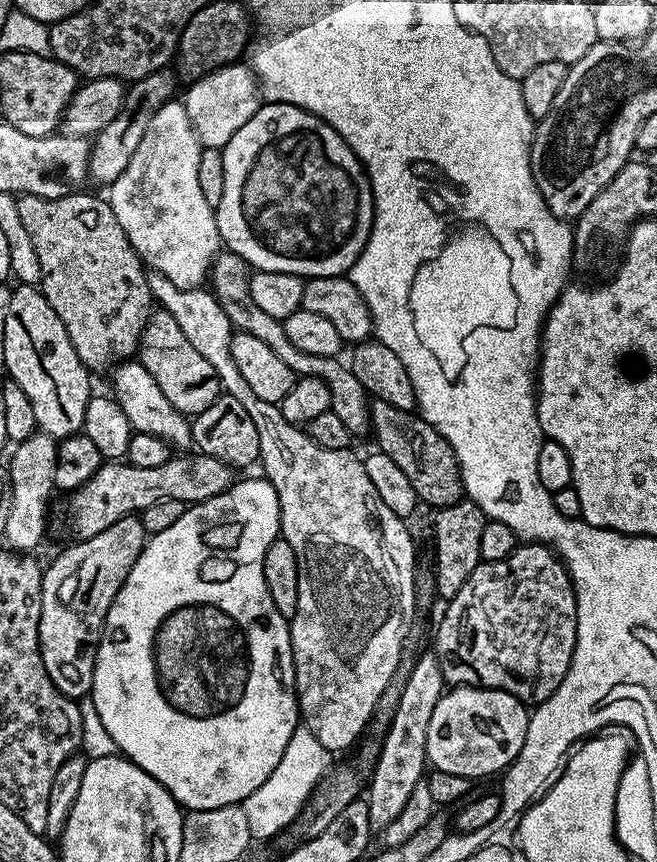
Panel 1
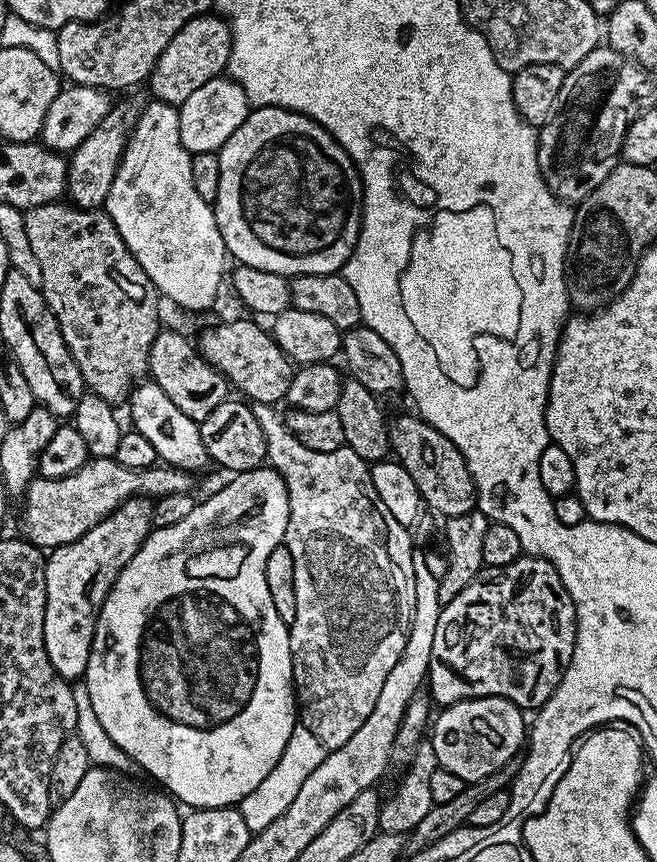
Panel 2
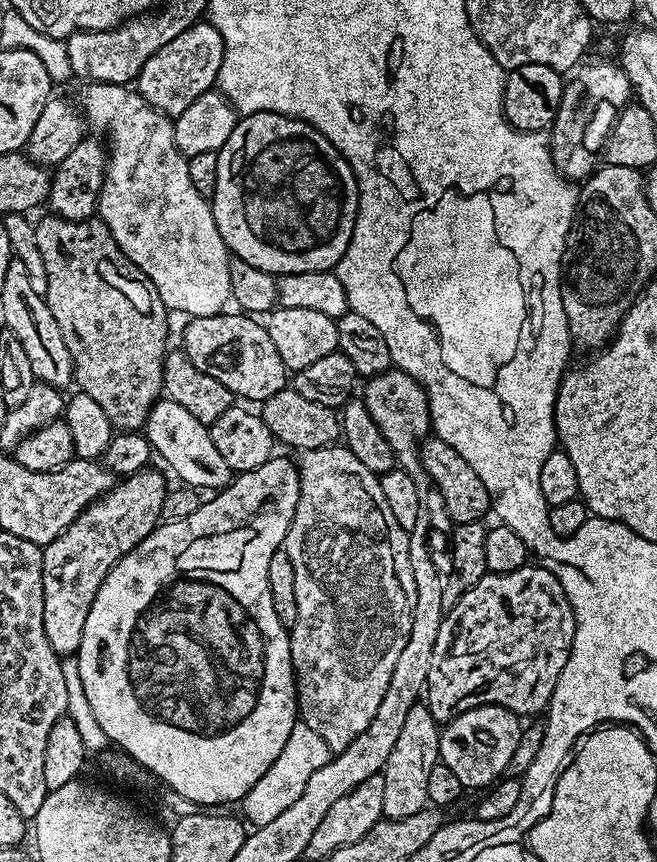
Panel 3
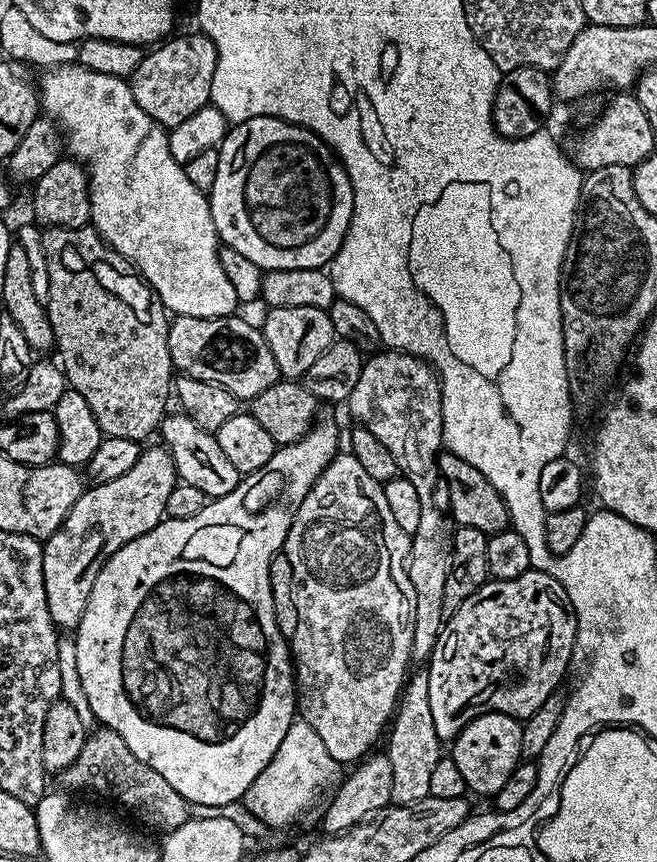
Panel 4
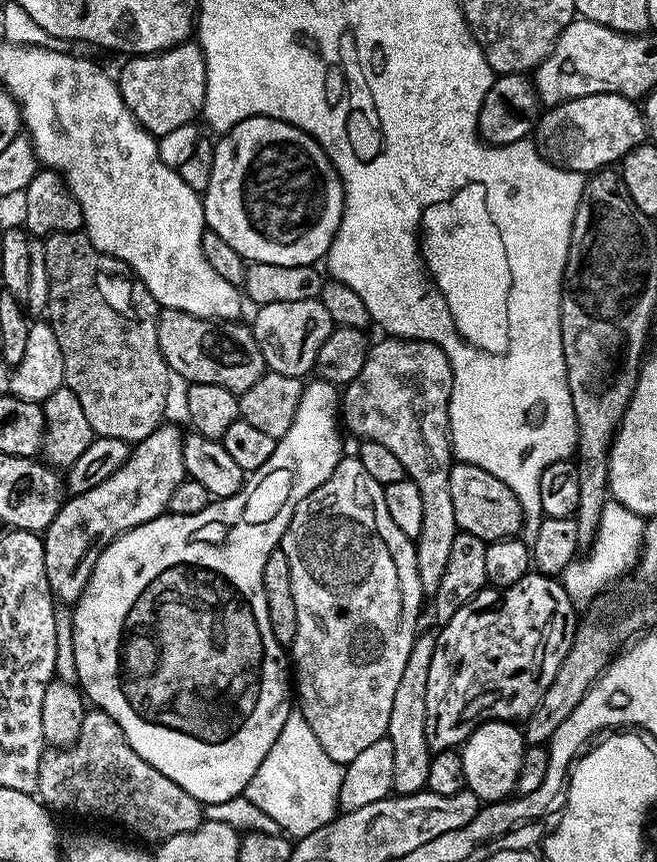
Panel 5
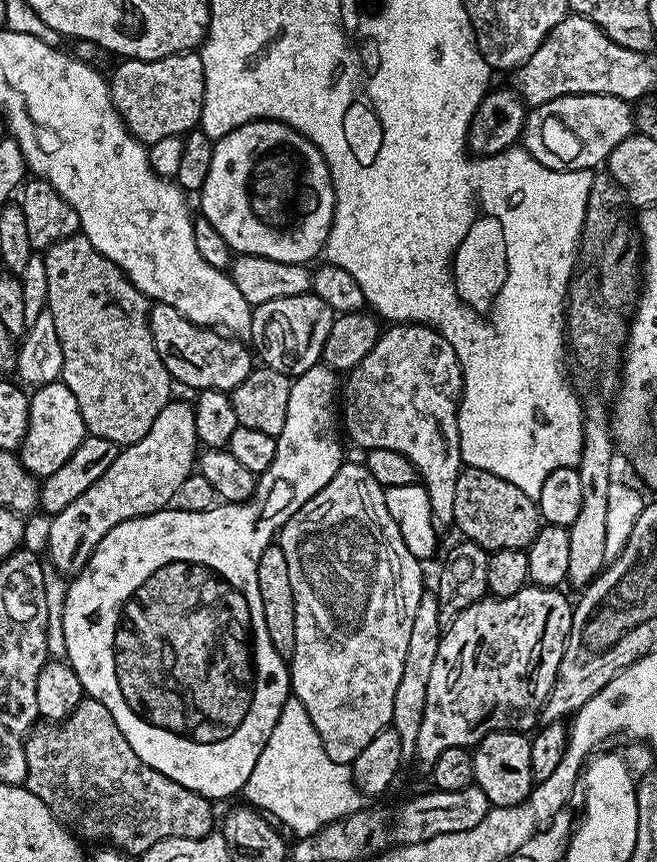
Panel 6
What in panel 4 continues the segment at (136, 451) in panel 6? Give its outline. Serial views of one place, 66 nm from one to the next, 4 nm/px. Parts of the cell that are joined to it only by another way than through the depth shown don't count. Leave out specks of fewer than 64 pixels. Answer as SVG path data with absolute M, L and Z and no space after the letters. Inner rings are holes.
M145 447L138 462L110 482L93 483L74 502L70 514L54 535L43 541L42 578L46 582L46 606L57 629L75 630L80 625L98 570L126 542L154 530L165 519L170 490L178 483L176 467L167 448Z

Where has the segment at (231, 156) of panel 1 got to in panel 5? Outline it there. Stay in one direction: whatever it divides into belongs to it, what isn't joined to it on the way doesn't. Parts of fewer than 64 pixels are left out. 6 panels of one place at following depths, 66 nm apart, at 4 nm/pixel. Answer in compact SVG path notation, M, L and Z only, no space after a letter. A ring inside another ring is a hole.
M251 116L242 122L238 122L238 126L234 126L230 131L223 133L215 141L215 146L214 174L210 174L210 186L202 194L204 222L210 231L218 234L218 238L222 238L230 246L234 246L234 250L238 250L238 254L243 256L245 261L253 264L270 262L274 266L306 266L307 264L315 265L317 262L323 261L328 255L330 246L336 237L338 226L342 222L344 187L340 181L338 170L330 162L330 158L324 153L322 146L316 139L310 134L306 134L302 129L295 128L293 124L287 124L269 116Z

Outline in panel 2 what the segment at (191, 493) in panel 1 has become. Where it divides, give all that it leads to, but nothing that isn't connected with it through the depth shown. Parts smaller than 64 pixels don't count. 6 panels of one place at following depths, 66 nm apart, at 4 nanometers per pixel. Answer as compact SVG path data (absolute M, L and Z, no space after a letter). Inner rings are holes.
M106 456L89 458L82 466L82 470L68 474L66 478L54 478L53 480L36 478L28 485L22 496L24 499L24 524L28 527L26 539L29 544L34 544L41 550L61 548L70 542L80 540L82 534L86 534L86 530L98 526L98 522L102 522L102 518L110 515L115 508L122 506L122 502L133 500L135 496L159 498L166 494L191 493L193 491L192 480L194 480L193 473L183 472L180 468L171 466L157 466L146 470L126 470L126 466L119 464L115 458Z

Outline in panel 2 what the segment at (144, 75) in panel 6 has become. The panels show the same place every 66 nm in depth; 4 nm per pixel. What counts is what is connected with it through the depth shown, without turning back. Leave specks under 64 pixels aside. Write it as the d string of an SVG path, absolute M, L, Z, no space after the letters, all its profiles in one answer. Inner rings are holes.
M216 14L196 16L186 22L186 26L170 38L170 46L162 50L162 58L158 58L146 81L147 87L152 87L151 95L173 106L186 102L194 90L206 86L206 82L217 79L227 69L231 49L232 29L227 19Z

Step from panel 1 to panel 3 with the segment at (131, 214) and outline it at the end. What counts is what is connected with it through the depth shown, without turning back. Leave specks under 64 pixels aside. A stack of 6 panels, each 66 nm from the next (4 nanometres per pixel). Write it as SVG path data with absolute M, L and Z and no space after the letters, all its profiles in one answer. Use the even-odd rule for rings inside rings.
M85 83L81 88L84 89L80 92L78 107L87 127L96 134L108 132L108 168L104 171L104 185L100 191L99 219L110 230L126 258L130 258L130 262L146 274L165 308L173 313L185 312L188 318L221 315L225 311L224 303L232 300L228 265L230 253L222 234L218 234L211 203L198 194L198 190L194 190L194 182L190 182L188 157L178 150L174 142L173 121L150 107L139 92L123 84Z

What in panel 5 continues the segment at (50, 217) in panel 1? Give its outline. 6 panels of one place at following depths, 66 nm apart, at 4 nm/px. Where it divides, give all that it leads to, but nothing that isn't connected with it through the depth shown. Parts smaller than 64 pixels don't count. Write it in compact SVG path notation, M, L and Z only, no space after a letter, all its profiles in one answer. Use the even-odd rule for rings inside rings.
M83 230L79 232L56 232L53 236L47 237L43 241L43 245L44 257L46 258L46 274L50 282L46 319L52 325L54 338L58 338L58 346L62 346L65 385L78 398L78 403L82 405L82 411L86 414L86 419L90 422L92 431L96 436L118 438L129 442L145 440L154 429L160 427L165 419L164 407L168 404L168 376L170 377L170 369L166 358L162 358L162 350L158 346L158 322L156 318L160 314L160 305L150 294L150 290L146 290L146 286L142 281L136 279L135 272L126 266L126 262L122 262L118 258L98 250L94 246L94 242L90 242L87 232Z

